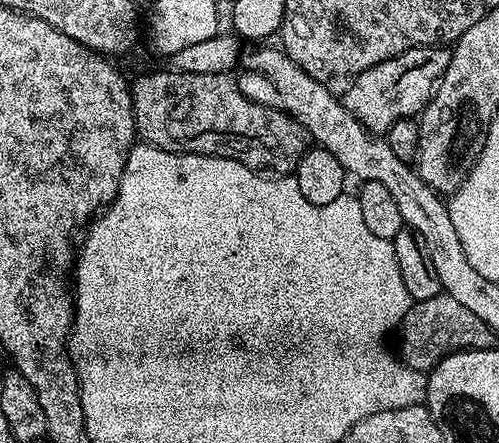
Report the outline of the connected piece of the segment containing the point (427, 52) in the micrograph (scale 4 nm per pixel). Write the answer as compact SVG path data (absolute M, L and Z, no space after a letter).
M416 46L391 60L367 68L349 83L343 94L345 107L375 135L388 135L391 124L420 115L433 98L447 64L451 64L449 46Z

